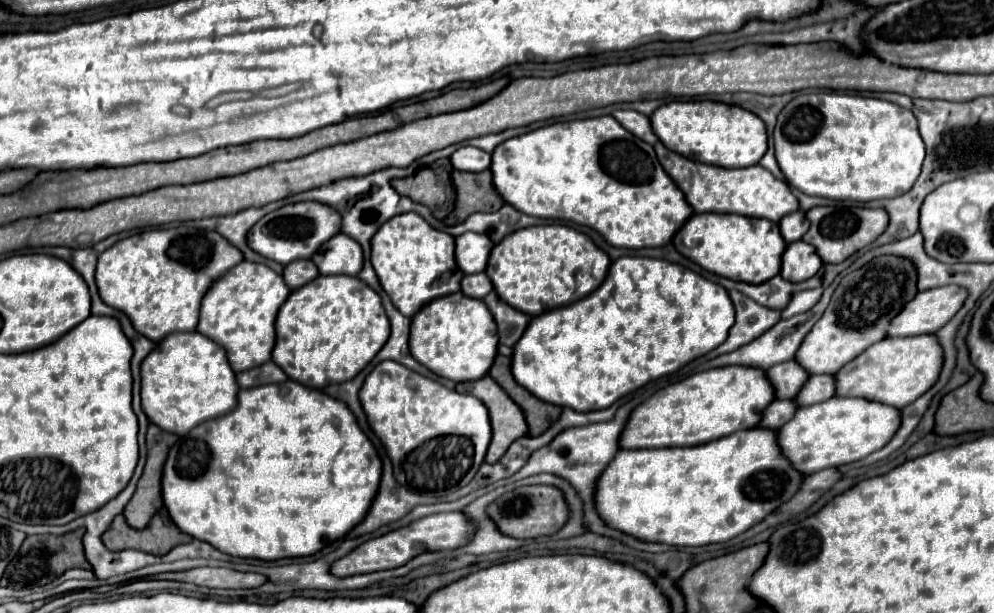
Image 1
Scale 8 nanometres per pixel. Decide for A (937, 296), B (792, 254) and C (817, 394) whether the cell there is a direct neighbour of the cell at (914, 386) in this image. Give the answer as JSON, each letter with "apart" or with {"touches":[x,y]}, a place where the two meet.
{"A":{"touches":[909,336]},"B":"apart","C":{"touches":[836,385]}}

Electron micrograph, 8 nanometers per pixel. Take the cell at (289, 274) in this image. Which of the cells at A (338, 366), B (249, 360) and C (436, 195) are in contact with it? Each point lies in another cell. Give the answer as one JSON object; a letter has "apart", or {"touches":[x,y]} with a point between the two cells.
{"A":{"touches":[306,283]},"B":{"touches":[285,283]},"C":"apart"}

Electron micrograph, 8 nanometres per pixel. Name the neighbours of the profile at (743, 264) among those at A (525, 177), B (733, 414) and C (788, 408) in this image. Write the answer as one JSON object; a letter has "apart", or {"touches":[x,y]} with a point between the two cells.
{"A":{"touches":[682,226]},"B":"apart","C":"apart"}

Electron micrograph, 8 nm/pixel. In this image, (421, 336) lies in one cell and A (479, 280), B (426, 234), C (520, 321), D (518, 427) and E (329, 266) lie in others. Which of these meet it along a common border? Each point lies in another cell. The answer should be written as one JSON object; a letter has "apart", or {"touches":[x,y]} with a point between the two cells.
{"A":{"touches":[470,296]},"B":{"touches":[434,300]},"C":{"touches":[492,319]},"D":{"touches":[478,378]},"E":"apart"}

